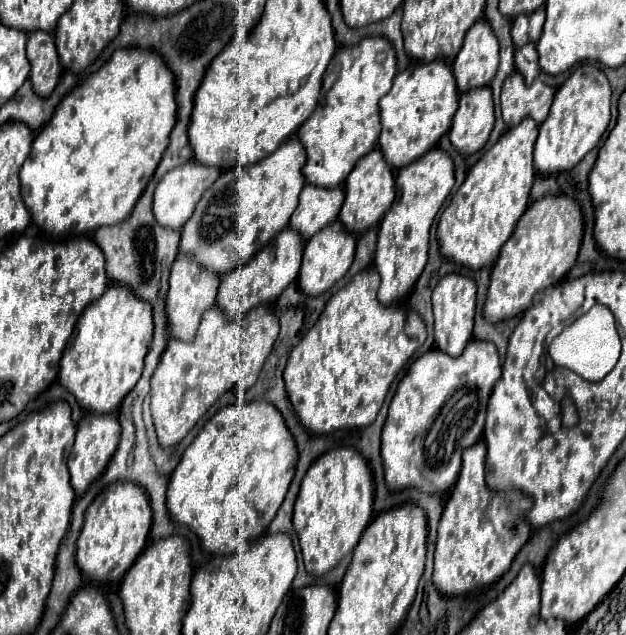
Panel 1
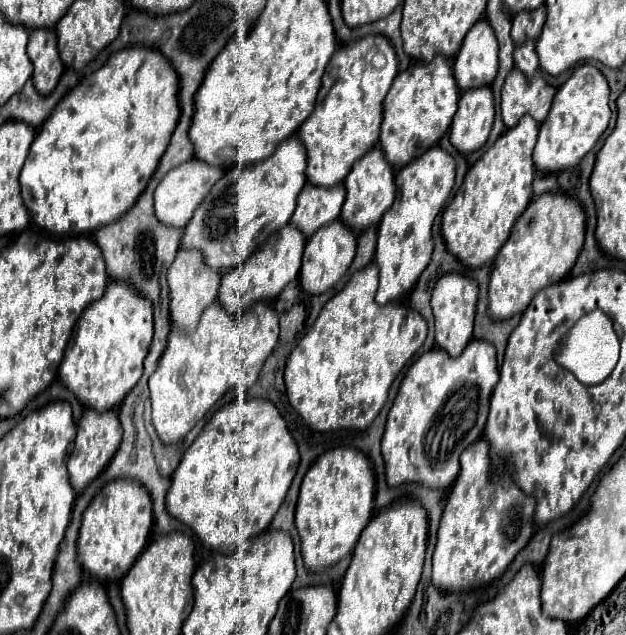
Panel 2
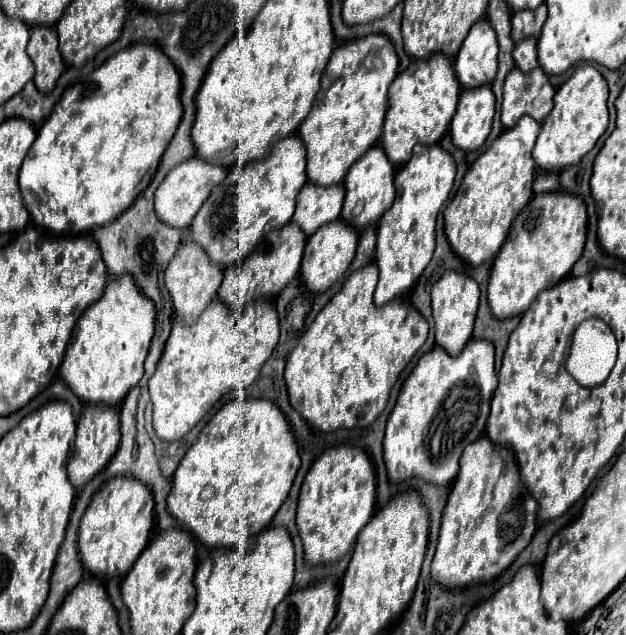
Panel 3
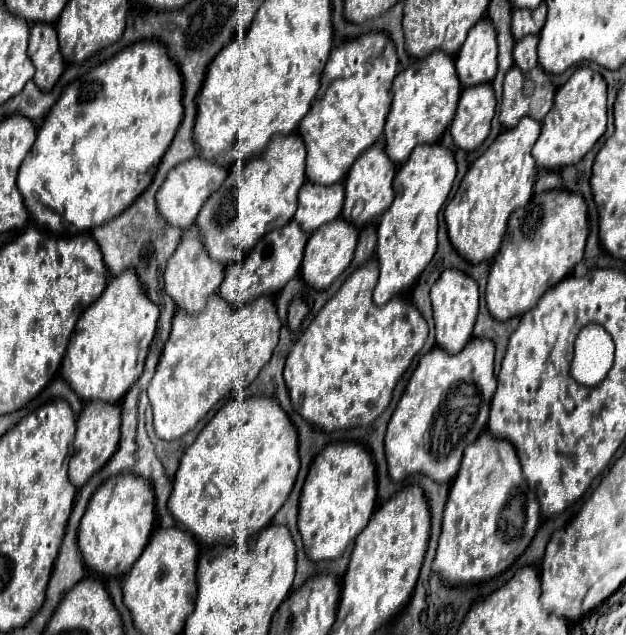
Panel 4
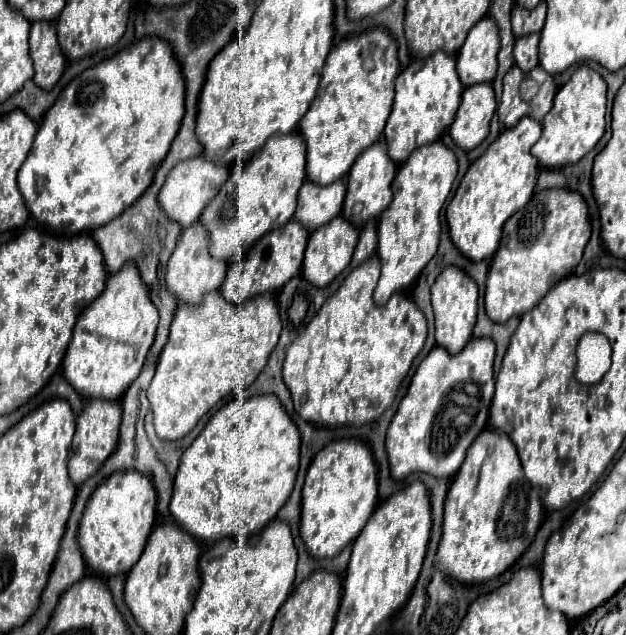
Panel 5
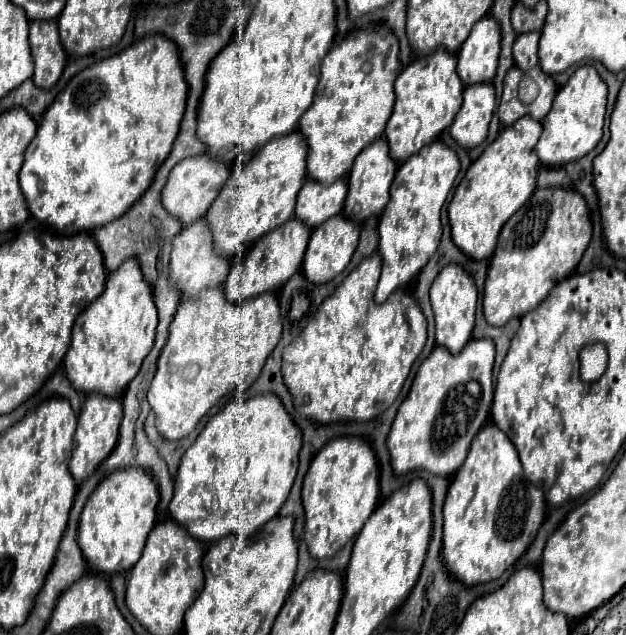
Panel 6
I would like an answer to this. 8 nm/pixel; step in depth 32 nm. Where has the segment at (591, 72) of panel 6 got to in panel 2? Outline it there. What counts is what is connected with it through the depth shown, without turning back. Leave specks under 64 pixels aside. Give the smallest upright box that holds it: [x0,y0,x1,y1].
[534,64,610,172]

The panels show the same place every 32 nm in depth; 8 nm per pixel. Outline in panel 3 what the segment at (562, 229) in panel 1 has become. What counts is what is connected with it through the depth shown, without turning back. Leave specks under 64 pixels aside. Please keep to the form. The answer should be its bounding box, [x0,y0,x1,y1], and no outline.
[488,192,586,320]

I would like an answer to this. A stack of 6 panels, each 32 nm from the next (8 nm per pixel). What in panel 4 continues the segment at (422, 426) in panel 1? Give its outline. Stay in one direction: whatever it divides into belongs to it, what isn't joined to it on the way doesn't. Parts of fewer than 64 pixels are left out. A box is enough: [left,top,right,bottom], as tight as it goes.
[386,338,494,482]

